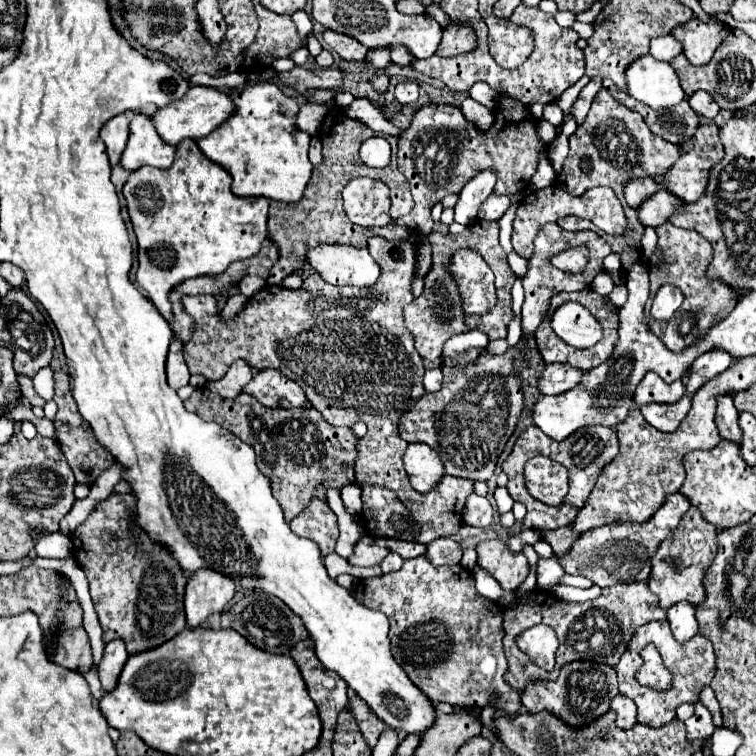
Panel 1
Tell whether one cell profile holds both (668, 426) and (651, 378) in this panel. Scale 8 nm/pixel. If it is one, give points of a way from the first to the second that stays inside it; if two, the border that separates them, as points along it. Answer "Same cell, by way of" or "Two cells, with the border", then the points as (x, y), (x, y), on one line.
Two cells, with the border (640, 407), (644, 404), (651, 404), (654, 402), (673, 404), (674, 402), (680, 400), (680, 398), (682, 398), (682, 396), (685, 396), (686, 394)

